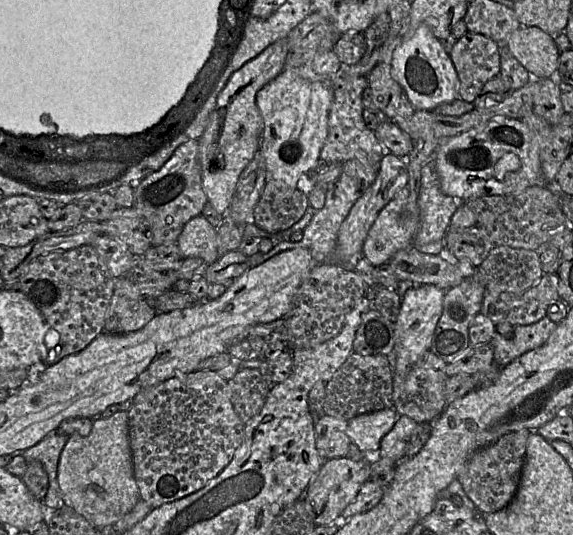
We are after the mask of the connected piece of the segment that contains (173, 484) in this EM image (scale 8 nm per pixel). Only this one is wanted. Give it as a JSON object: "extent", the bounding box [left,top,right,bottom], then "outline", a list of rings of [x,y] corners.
{"extent":[127,370,244,508],"outline":[[[196,370],[171,378],[142,390],[132,401],[127,413],[133,473],[140,498],[151,508],[200,490],[229,464],[242,442],[244,423],[231,403],[227,380],[217,371]]]}

